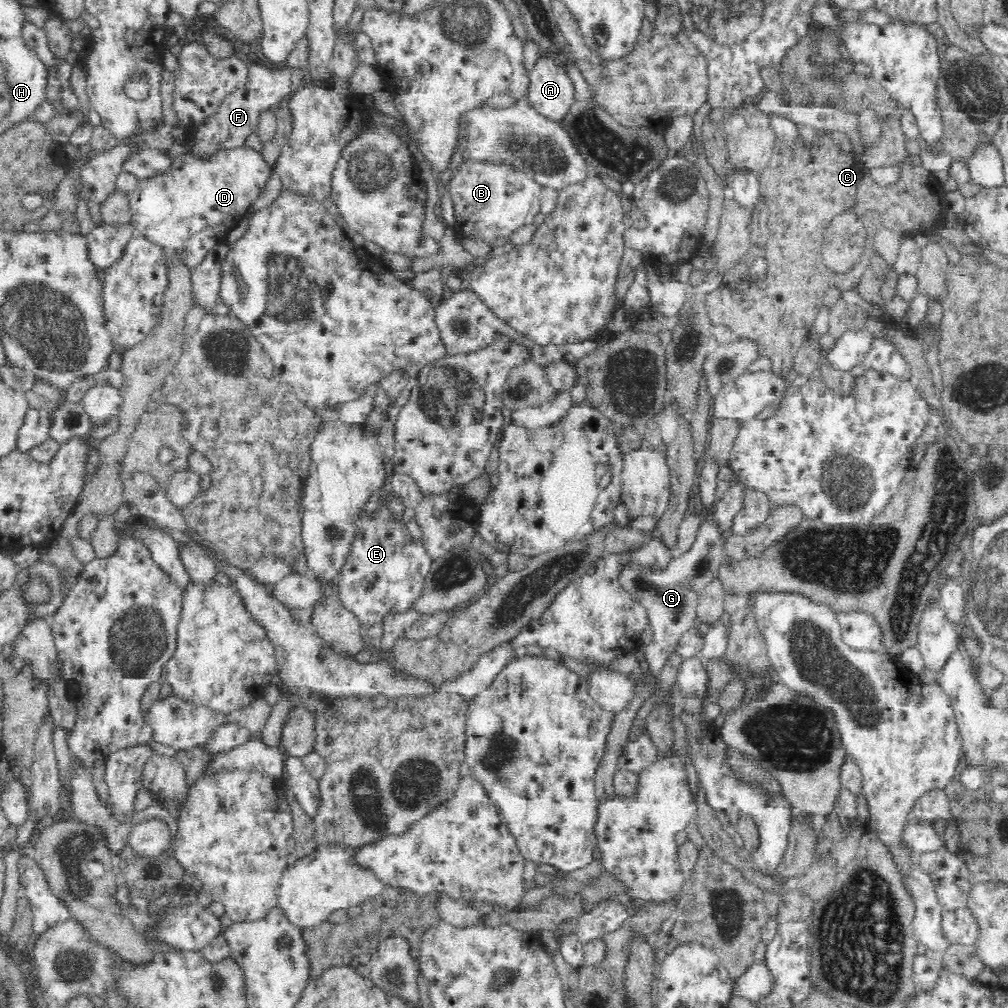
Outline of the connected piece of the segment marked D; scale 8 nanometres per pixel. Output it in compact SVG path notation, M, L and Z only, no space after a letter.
M246 146L220 150L211 160L192 158L189 153L178 155L170 161L165 173L137 182L136 189L128 196L130 221L138 236L157 243L161 248L161 257L166 268L172 268L176 262L191 268L196 266L210 249L217 246L220 238L227 236L247 208L262 193L272 169L260 152Z

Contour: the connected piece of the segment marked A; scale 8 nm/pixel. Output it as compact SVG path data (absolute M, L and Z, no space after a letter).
M542 55L529 72L529 80L525 94L528 105L547 120L564 121L576 102L574 84L568 74L556 67L552 59Z

